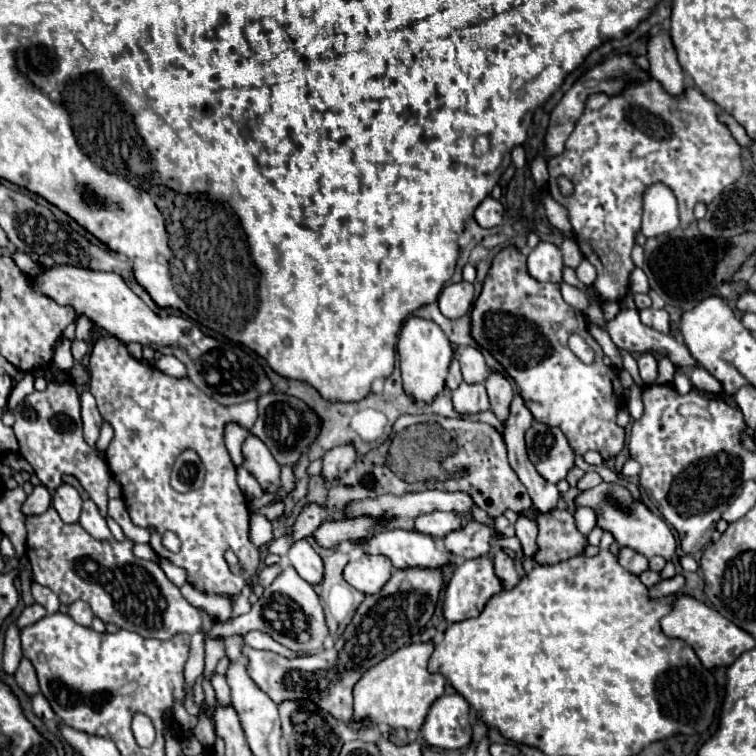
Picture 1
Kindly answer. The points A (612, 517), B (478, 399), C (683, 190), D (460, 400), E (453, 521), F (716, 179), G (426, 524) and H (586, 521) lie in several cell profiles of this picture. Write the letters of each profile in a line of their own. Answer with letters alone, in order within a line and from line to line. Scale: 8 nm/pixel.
A
B D
C F
E G
H

